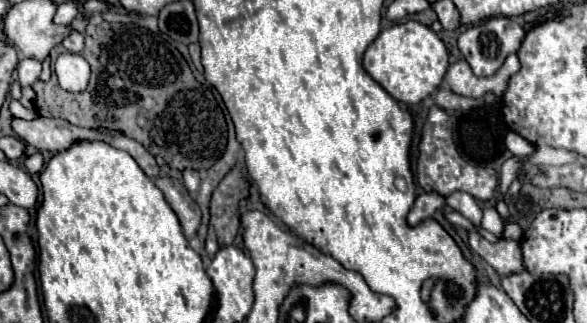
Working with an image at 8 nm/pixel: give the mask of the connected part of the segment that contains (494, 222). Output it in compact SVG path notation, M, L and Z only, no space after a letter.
M486 208L484 210L482 228L486 228L488 232L502 232L502 218L498 216L496 208Z

